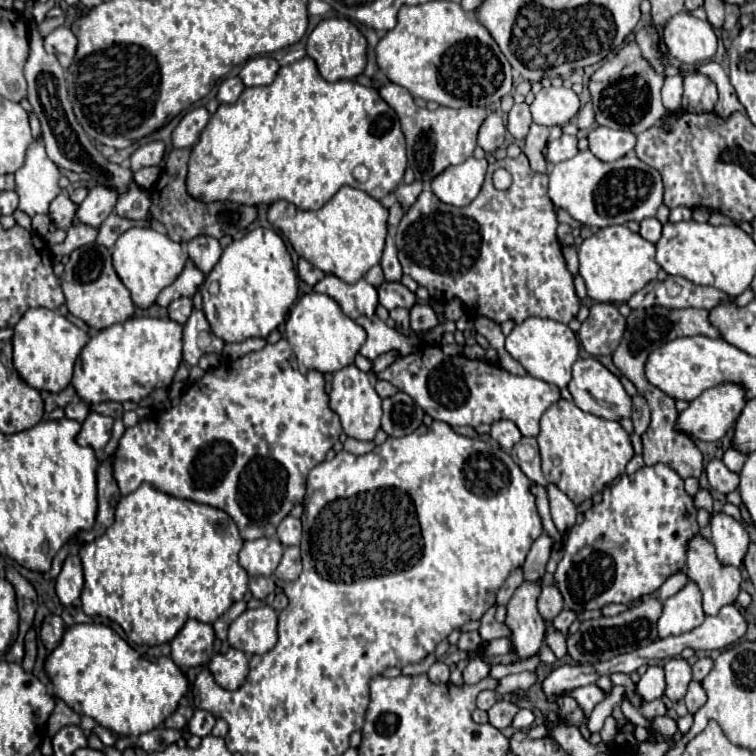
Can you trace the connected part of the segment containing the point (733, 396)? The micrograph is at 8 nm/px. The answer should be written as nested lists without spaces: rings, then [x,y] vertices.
[[[723,383],[723,385],[711,387],[711,389],[703,391],[697,399],[693,399],[685,411],[679,413],[679,417],[675,421],[675,429],[679,433],[685,433],[685,435],[693,437],[693,439],[717,441],[733,427],[733,423],[741,415],[743,407],[745,407],[743,397],[745,397],[745,391],[735,383]]]

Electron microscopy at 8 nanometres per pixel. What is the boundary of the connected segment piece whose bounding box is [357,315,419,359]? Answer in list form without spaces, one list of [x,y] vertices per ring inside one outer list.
[[[361,315],[357,319],[357,323],[367,331],[367,341],[361,347],[363,357],[375,359],[391,349],[397,349],[401,355],[409,355],[419,345],[419,341],[415,337],[405,337],[405,335],[397,333],[395,329],[387,327],[385,321],[381,321],[377,315],[373,315],[373,317]]]

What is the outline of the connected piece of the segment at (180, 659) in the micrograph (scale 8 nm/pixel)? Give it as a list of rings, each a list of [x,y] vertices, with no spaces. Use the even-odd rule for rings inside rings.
[[[189,619],[171,641],[171,659],[179,667],[207,665],[213,655],[213,625]]]

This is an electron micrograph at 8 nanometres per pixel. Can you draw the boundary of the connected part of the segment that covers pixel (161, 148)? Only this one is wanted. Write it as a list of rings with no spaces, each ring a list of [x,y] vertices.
[[[151,141],[141,145],[133,155],[131,155],[131,171],[139,171],[141,167],[149,165],[159,165],[165,155],[165,143],[163,141]]]

